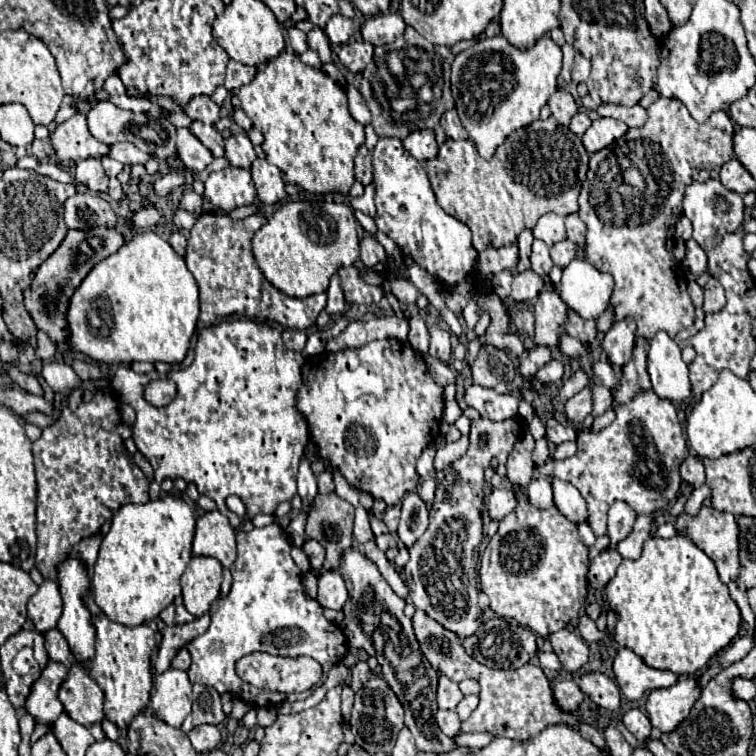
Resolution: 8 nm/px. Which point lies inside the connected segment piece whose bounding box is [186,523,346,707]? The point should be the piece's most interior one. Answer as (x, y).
(267, 610)

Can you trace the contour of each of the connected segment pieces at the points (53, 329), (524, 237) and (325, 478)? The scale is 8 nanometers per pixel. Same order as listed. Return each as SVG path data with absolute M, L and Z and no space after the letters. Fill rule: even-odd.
M92 227L86 231L68 231L62 245L40 265L36 279L24 293L24 305L30 317L34 319L36 327L46 331L56 345L62 345L68 339L66 331L66 303L74 289L82 283L82 279L90 273L90 269L106 259L108 255L116 253L126 243L122 231L118 227Z
M526 229L526 231L520 233L520 237L518 237L518 253L520 253L520 257L528 257L530 255L532 241L534 241L534 237L532 237L530 229Z
M324 471L324 473L318 477L318 493L320 493L320 495L326 495L326 493L332 493L332 491L334 491L332 473Z

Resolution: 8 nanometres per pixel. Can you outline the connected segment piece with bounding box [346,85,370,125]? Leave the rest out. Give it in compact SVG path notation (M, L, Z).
M348 85L346 93L348 93L348 103L350 103L350 113L352 113L352 117L354 117L358 123L368 125L368 123L370 123L370 111L368 111L368 107L366 107L360 91L358 91L354 85Z

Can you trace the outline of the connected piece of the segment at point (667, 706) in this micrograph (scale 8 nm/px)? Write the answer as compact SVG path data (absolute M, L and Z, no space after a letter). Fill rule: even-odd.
M684 677L666 689L654 689L648 695L646 711L656 729L672 733L690 713L690 707L700 695L696 677Z

